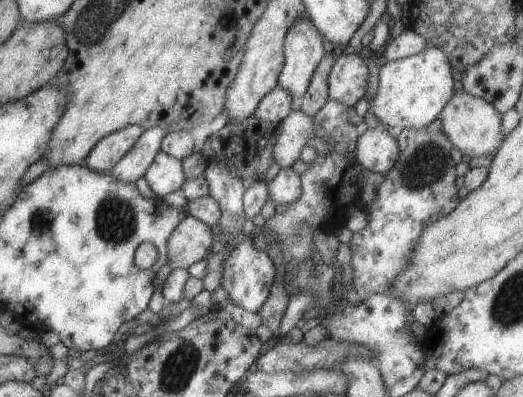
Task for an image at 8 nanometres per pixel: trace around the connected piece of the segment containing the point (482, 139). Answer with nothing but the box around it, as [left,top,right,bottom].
[440,91,506,159]

